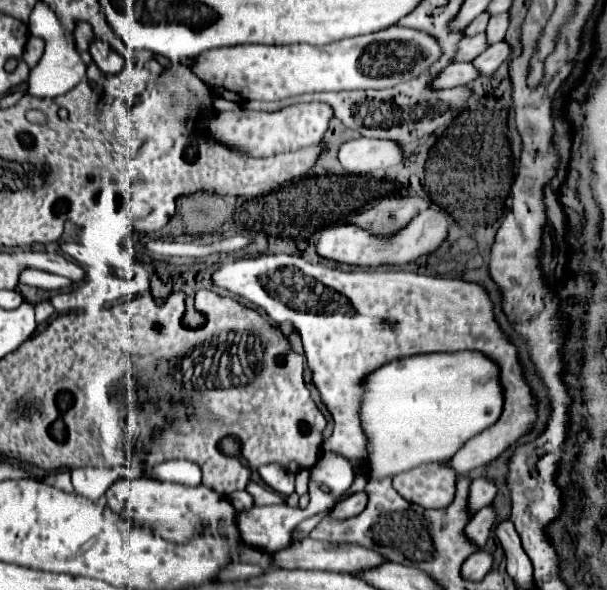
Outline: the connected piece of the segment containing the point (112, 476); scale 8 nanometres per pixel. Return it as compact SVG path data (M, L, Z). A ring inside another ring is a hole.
M79 467L71 471L73 487L79 495L97 501L111 483L119 479L119 467Z

